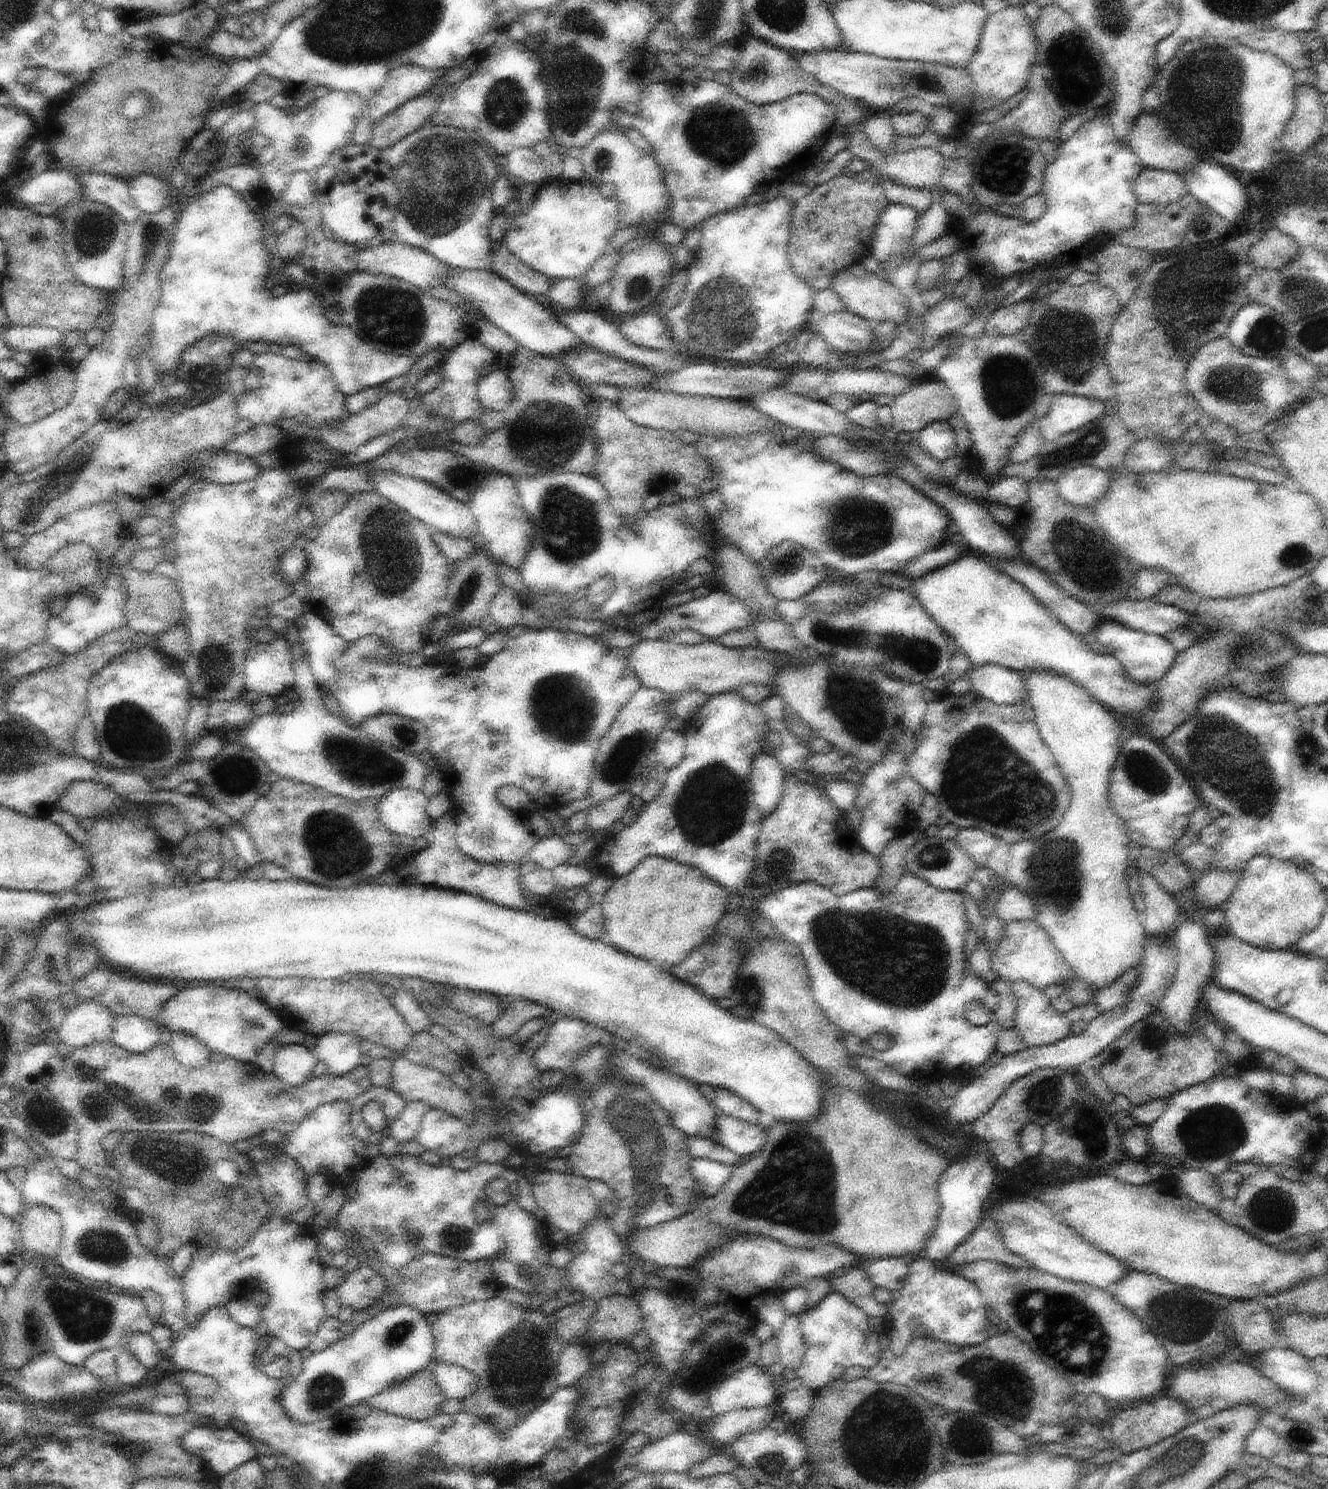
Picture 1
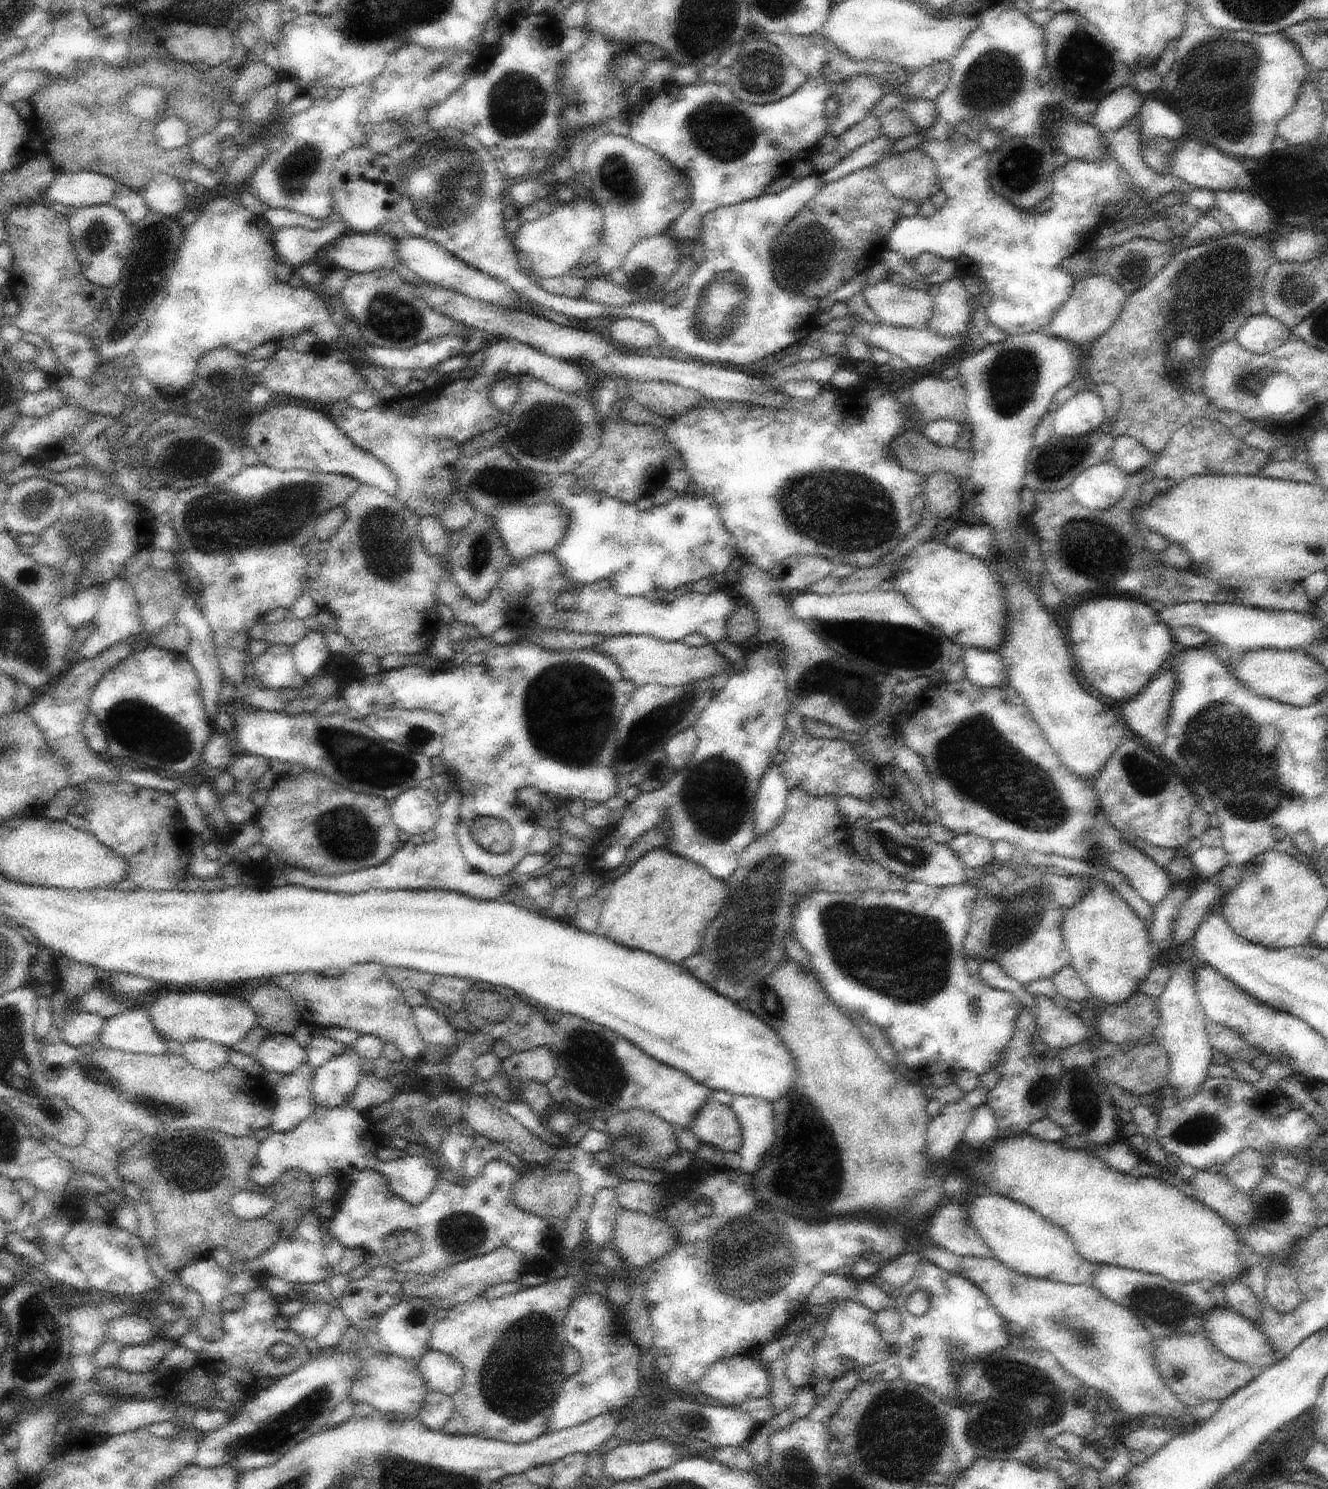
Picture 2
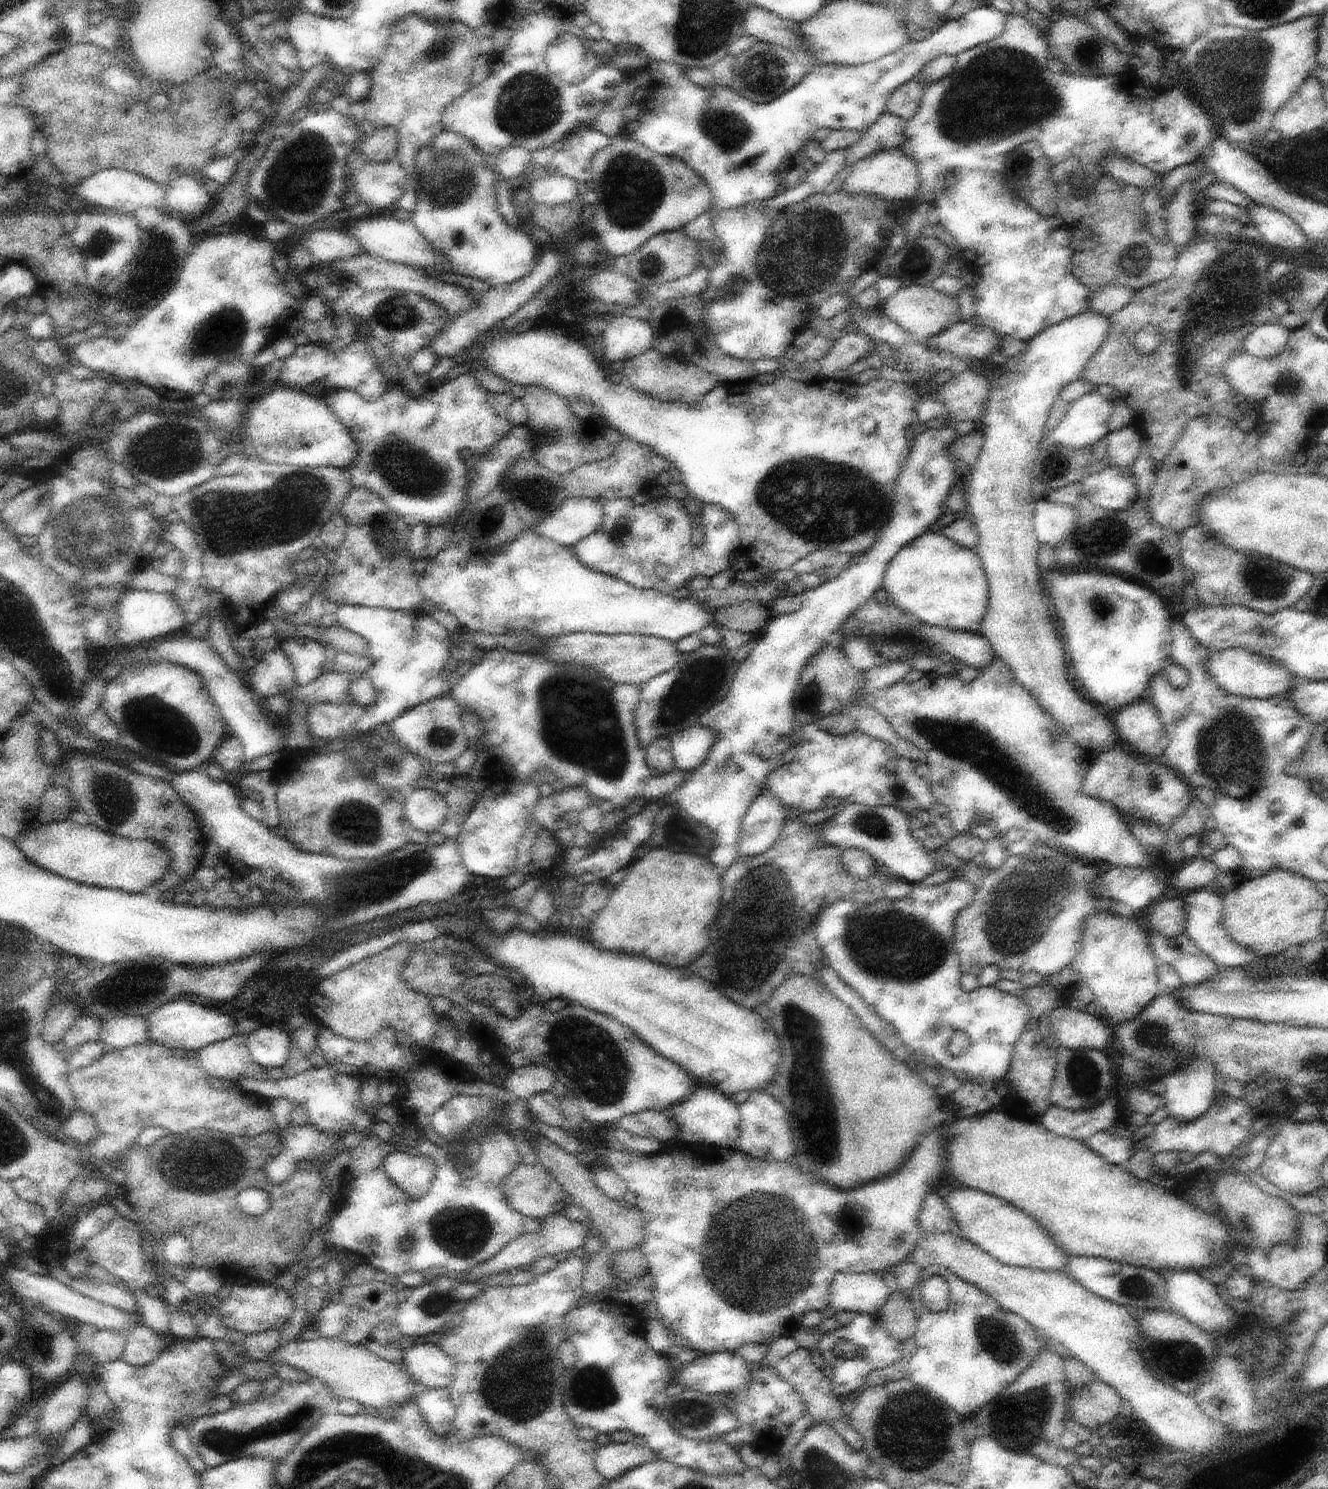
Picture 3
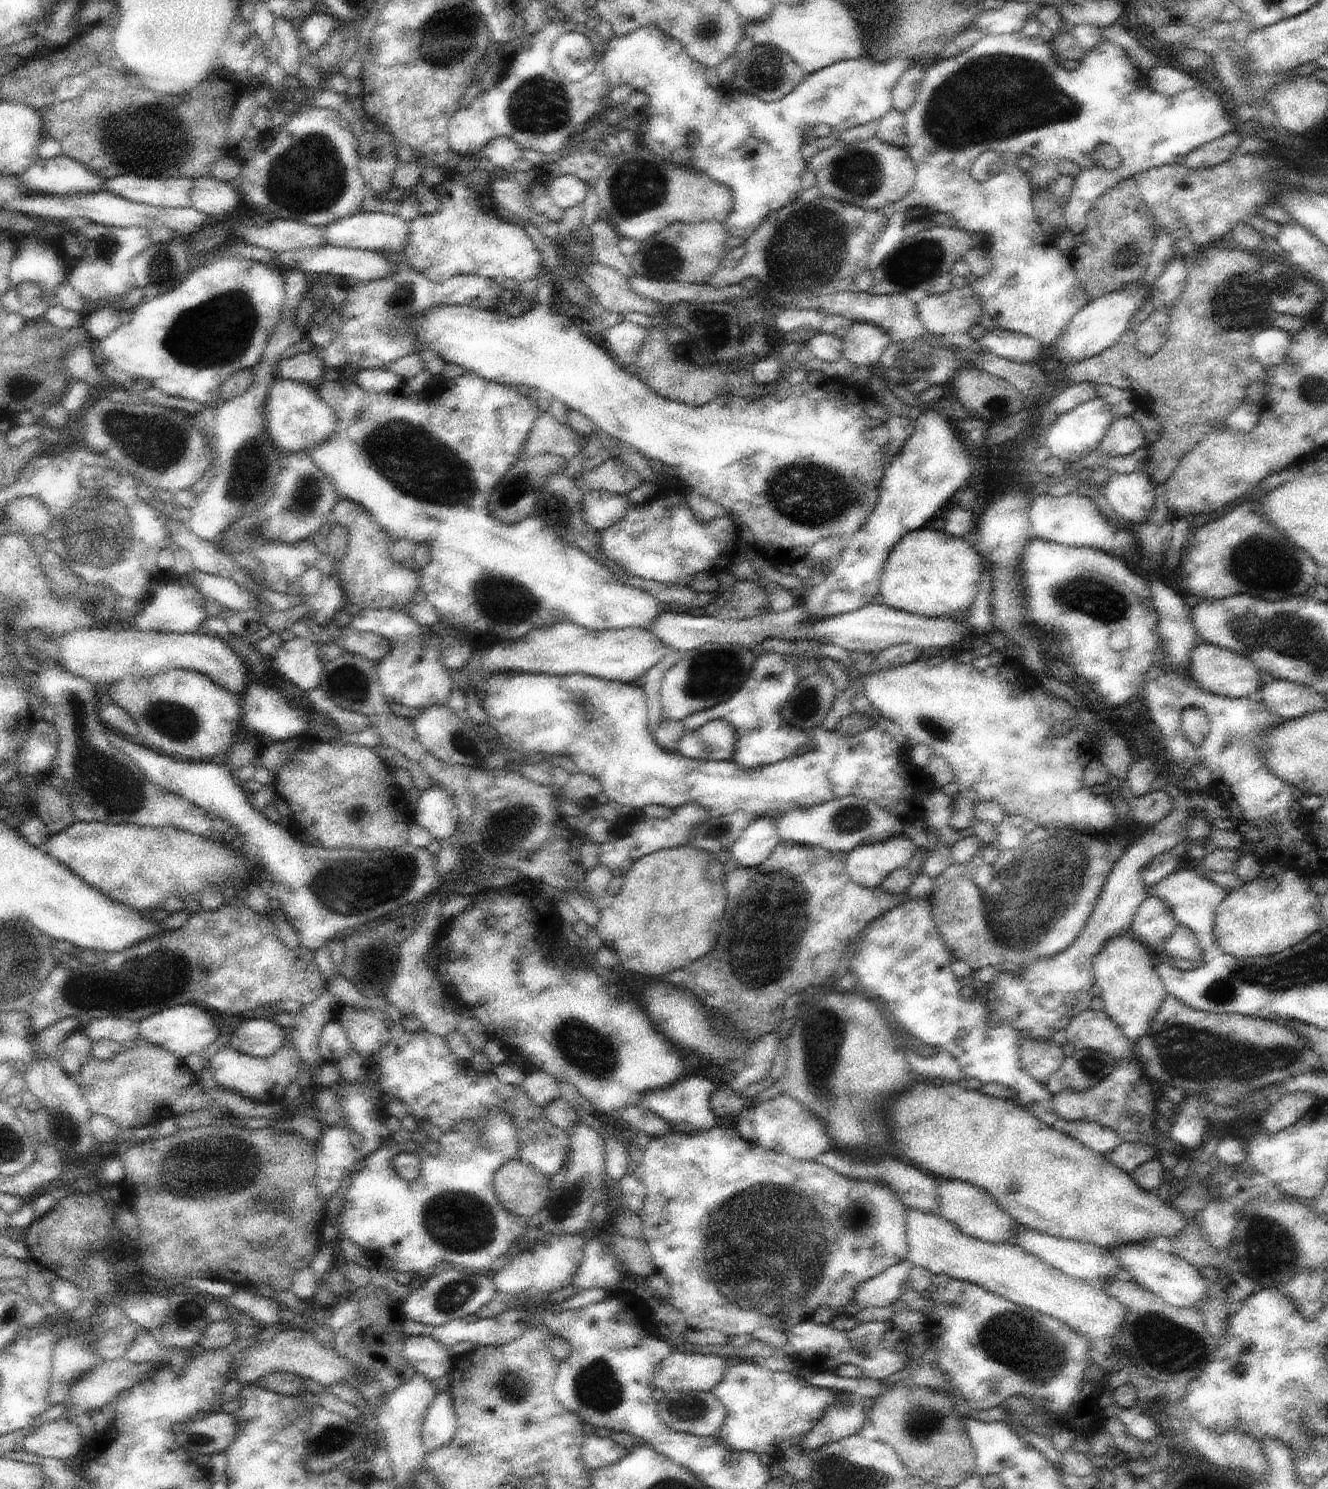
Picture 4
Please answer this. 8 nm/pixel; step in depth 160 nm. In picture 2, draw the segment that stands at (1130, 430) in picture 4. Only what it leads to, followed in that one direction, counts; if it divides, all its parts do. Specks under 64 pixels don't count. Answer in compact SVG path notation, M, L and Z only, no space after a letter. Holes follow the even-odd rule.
M1130 435L1119 436L1111 448L1110 462L1114 462L1129 476L1143 471L1150 464L1154 464L1155 460L1156 457L1152 456L1138 439Z

